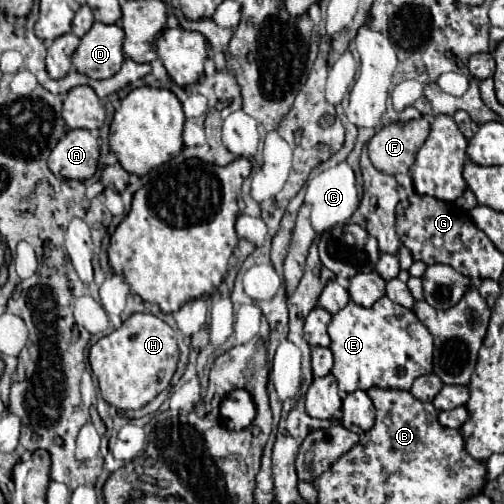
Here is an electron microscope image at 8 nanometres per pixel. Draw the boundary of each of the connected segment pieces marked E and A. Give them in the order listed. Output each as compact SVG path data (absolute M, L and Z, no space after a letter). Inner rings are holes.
M381 297L369 309L349 301L333 315L329 337L335 357L331 373L345 393L371 387L409 391L417 377L433 371L433 337L429 329L411 309L393 303L389 297Z
M87 129L67 131L49 155L49 169L63 179L85 181L93 177L99 161L99 141Z

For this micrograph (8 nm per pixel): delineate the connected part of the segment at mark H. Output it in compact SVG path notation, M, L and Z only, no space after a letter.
M133 313L119 329L91 345L89 363L99 381L101 397L119 411L141 409L171 385L177 369L179 347L175 331L151 313Z

